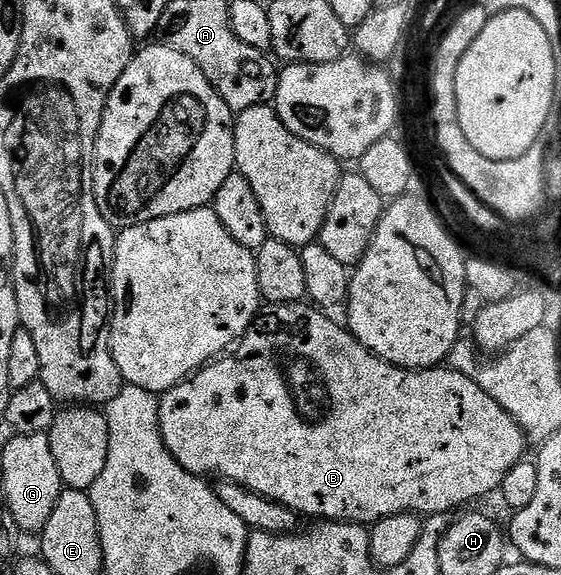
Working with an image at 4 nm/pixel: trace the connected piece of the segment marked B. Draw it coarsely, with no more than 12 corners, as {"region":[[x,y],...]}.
{"region":[[267,306],[161,396],[160,433],[311,520],[446,515],[522,426]]}

